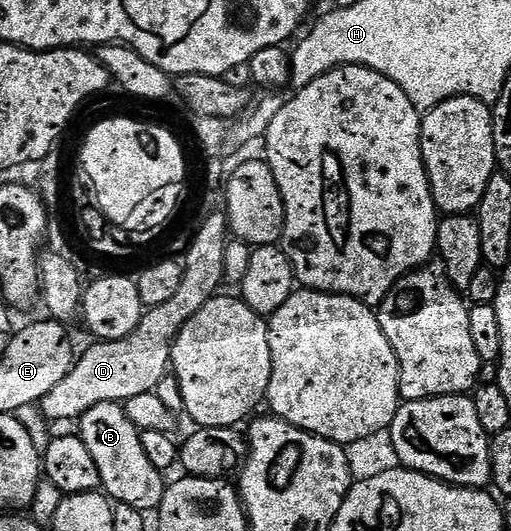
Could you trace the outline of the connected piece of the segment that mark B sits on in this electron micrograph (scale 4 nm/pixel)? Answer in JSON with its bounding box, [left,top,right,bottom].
[78,401,166,511]

